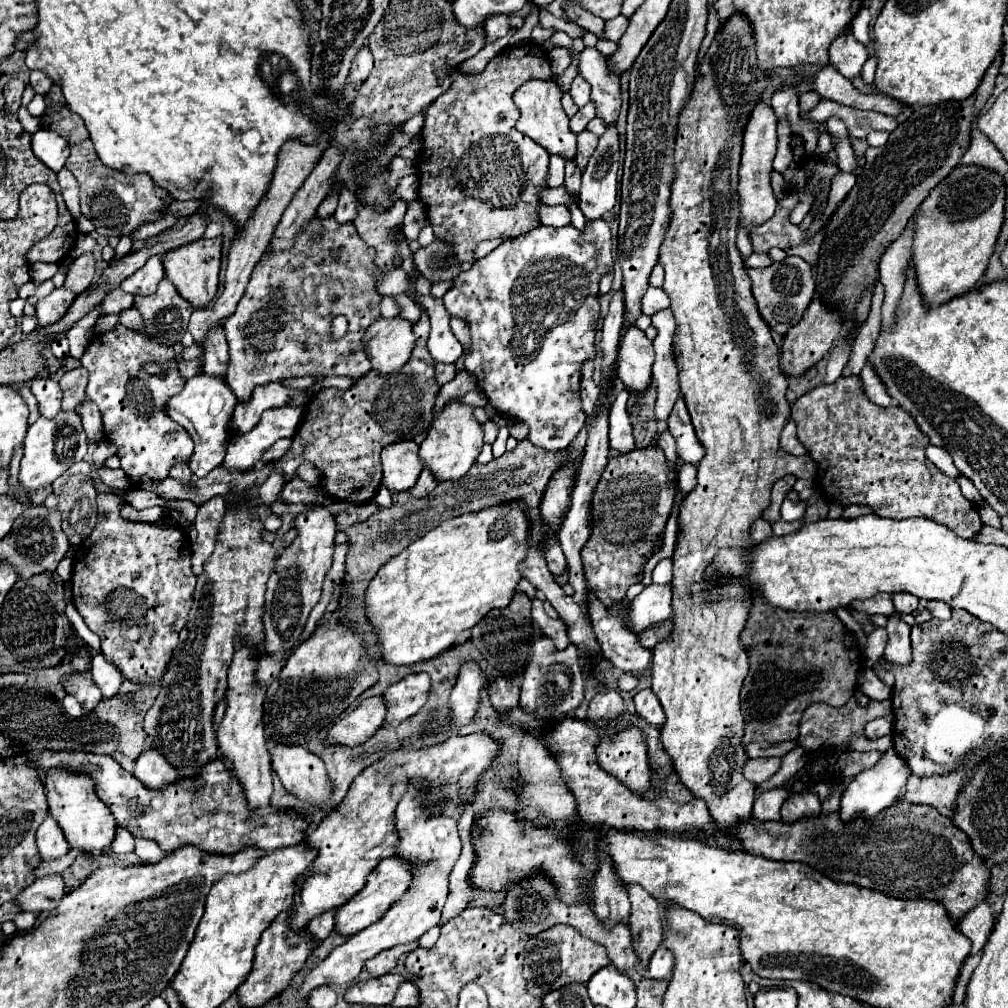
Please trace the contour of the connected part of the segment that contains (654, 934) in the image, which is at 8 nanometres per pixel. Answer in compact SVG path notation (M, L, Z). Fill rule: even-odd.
M626 883L626 893L632 903L632 933L640 937L640 961L646 967L648 959L662 941L662 909L660 903L640 885Z

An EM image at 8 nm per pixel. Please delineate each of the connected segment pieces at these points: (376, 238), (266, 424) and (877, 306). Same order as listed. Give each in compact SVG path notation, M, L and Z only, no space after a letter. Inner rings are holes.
M396 201L388 211L372 213L368 207L362 207L362 211L354 219L354 227L358 235L376 251L376 267L382 273L394 271L394 245L390 231L400 231L404 213L406 213L406 201Z
M278 407L266 411L250 433L232 437L222 465L242 473L250 471L278 439L292 437L296 433L302 421L302 413L302 407Z
M878 278L869 315L858 329L858 335L854 339L854 347L850 353L850 361L846 363L842 375L860 375L862 367L868 363L868 357L870 357L874 343L876 343L876 337L880 335L881 307L884 297L884 287Z

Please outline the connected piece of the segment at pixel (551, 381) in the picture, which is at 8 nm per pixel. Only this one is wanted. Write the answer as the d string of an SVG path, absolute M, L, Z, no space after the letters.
M604 219L598 221L588 221L584 235L580 235L572 225L554 229L554 227L536 227L526 235L520 235L516 239L506 239L500 247L496 247L492 253L488 253L486 257L478 259L470 271L460 273L452 287L446 291L444 295L444 307L448 311L450 317L458 317L462 319L468 329L470 329L470 349L464 353L464 367L468 373L472 373L478 381L478 389L482 389L490 401L490 405L500 411L506 417L518 419L522 423L528 425L528 441L532 441L532 445L548 449L548 451L564 451L570 441L578 435L578 431L584 427L586 421L586 413L580 407L580 395L578 395L578 387L580 387L580 365L586 359L594 359L596 349L594 349L594 325L598 319L598 283L600 277L606 269L612 267L612 235L608 223Z

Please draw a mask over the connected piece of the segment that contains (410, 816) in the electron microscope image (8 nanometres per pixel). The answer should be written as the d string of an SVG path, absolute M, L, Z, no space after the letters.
M416 783L404 795L404 799L398 803L398 809L396 809L396 827L398 827L398 835L400 835L398 855L402 859L428 861L428 865L414 873L414 881L412 881L412 887L408 889L408 893L396 905L392 905L390 911L380 921L376 921L370 927L362 929L360 933L348 937L346 943L332 949L332 953L304 977L304 983L296 991L298 999L304 999L312 989L318 989L322 985L338 987L338 985L352 983L358 977L360 969L364 967L366 959L378 955L380 951L392 949L396 945L412 943L420 935L424 935L430 927L438 925L442 907L444 907L446 897L448 897L448 875L450 875L450 871L452 871L452 867L454 867L454 863L460 855L462 845L460 845L456 821L434 815L434 813L428 815L420 807L420 803L414 801L414 795L416 795L418 787L420 787L420 783Z

